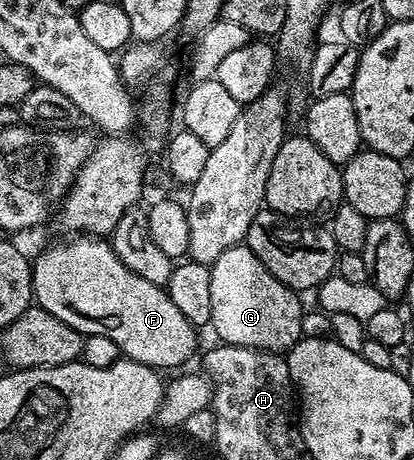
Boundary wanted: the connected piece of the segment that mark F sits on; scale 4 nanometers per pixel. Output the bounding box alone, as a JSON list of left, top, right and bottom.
[31,234,198,370]

